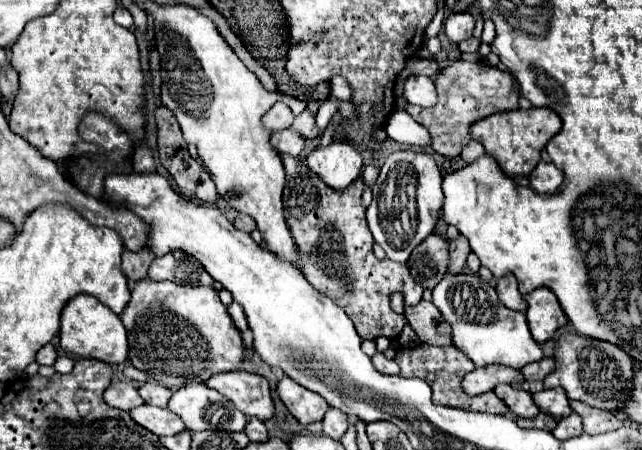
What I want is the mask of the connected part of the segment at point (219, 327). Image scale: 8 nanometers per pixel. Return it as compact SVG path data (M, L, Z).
M149 278L139 280L133 284L131 300L121 312L121 322L127 330L131 364L171 390L177 390L187 382L205 384L213 374L239 370L241 362L245 360L247 348L241 340L241 332L233 324L227 308L219 300L219 294L211 286L179 286L169 280L153 282Z

